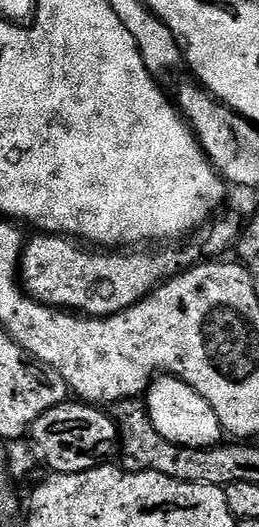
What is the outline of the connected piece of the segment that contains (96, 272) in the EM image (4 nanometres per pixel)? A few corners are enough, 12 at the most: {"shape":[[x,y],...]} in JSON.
{"shape":[[213,216],[185,249],[93,251],[40,233],[18,281],[52,309],[113,317],[239,242]]}

